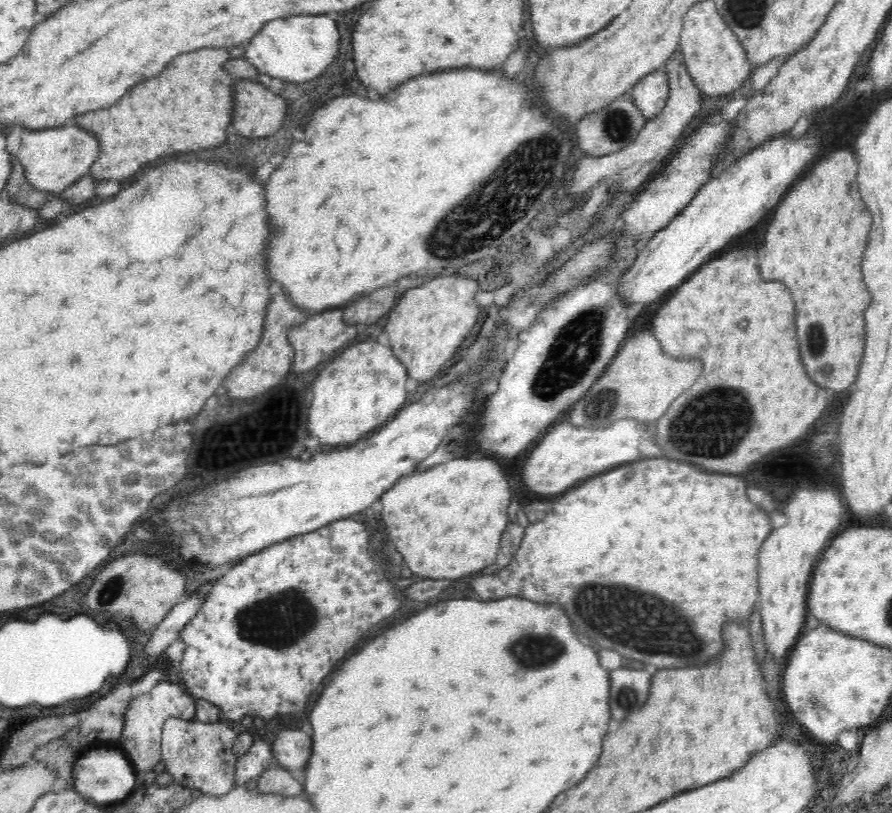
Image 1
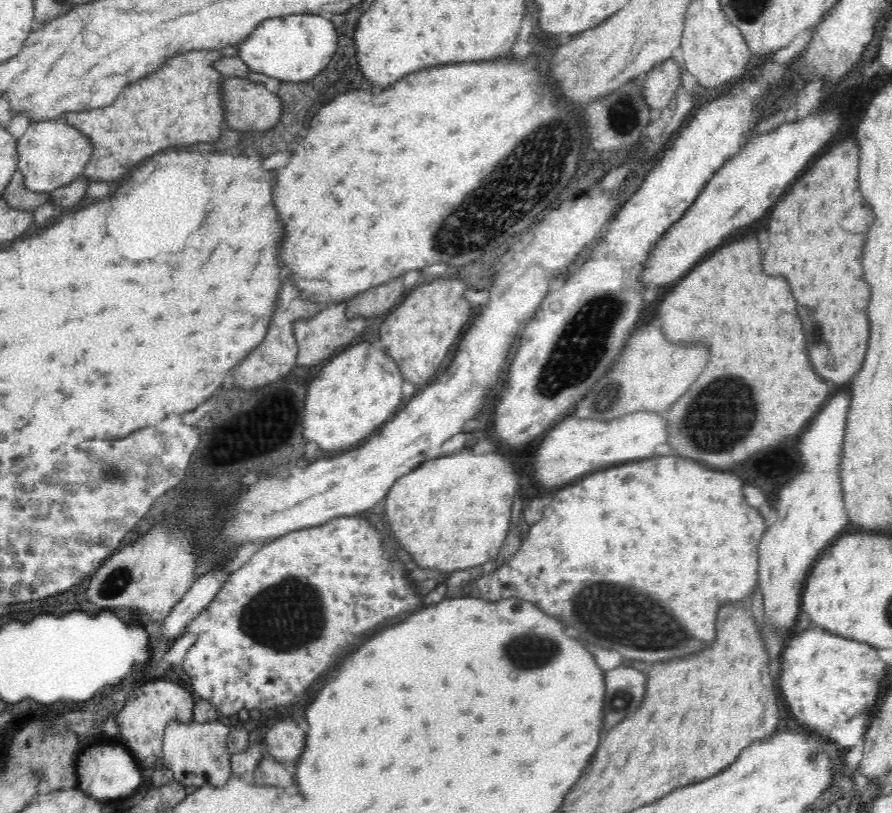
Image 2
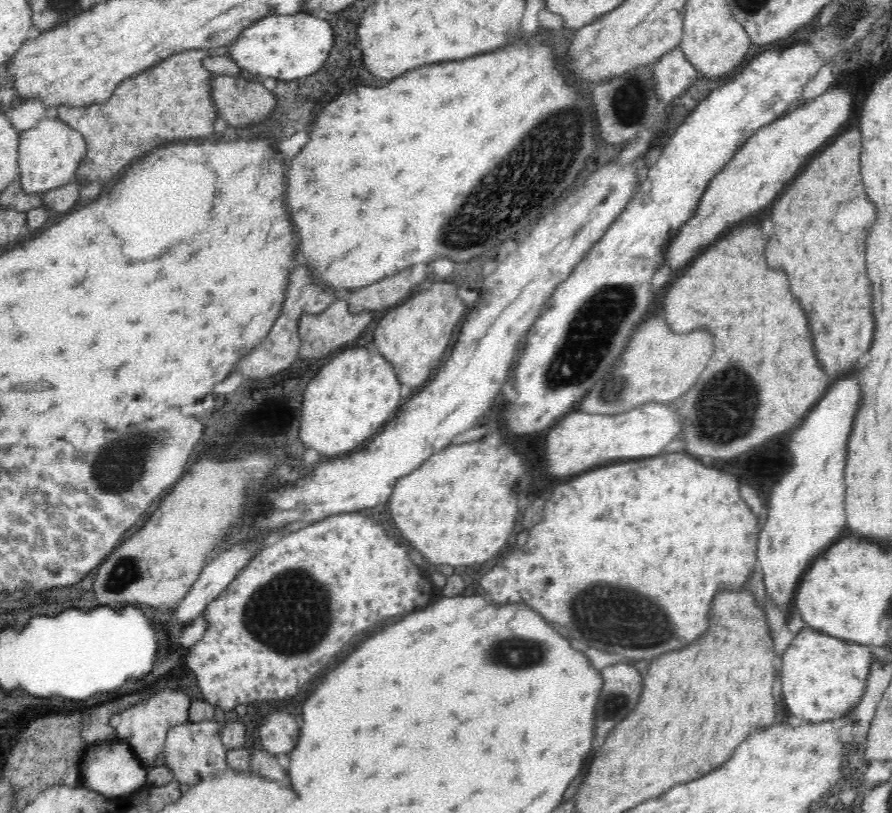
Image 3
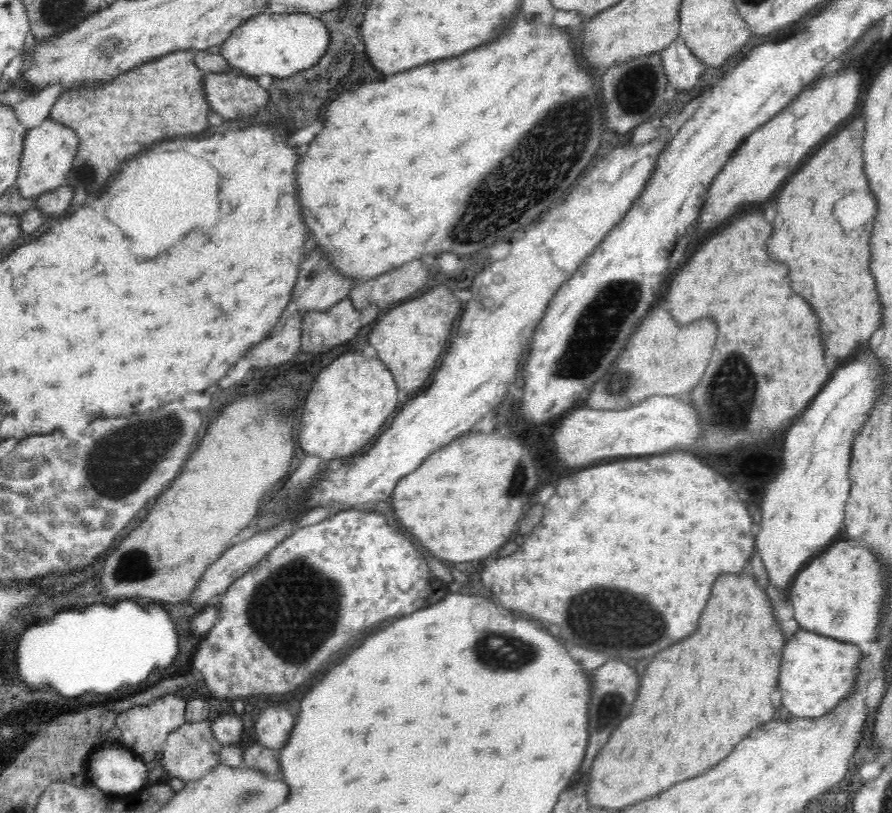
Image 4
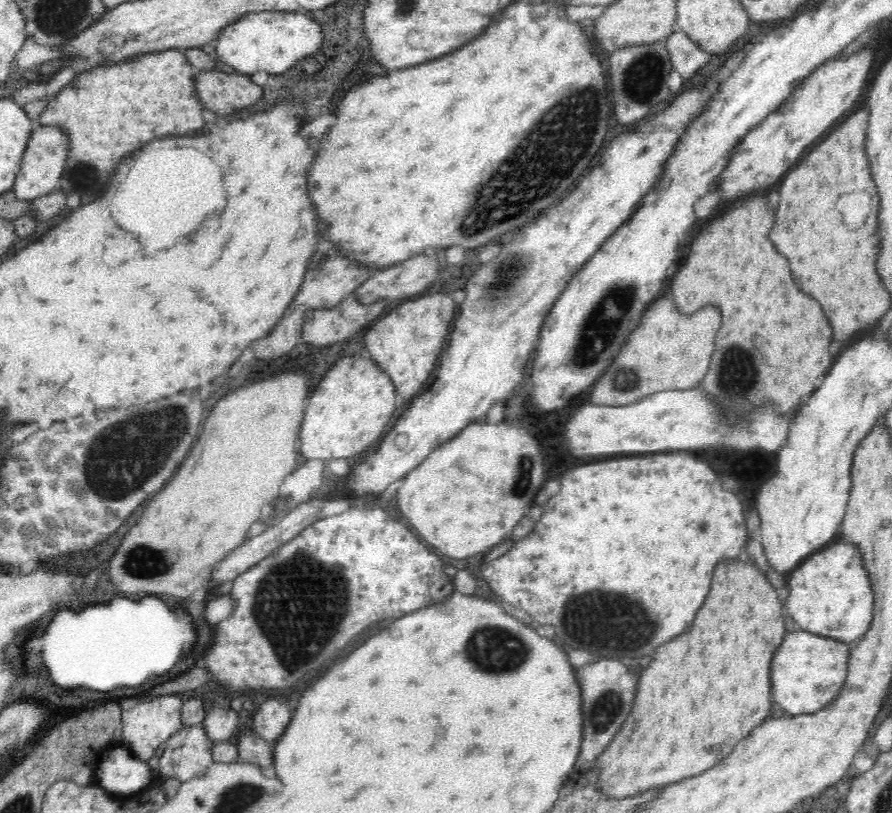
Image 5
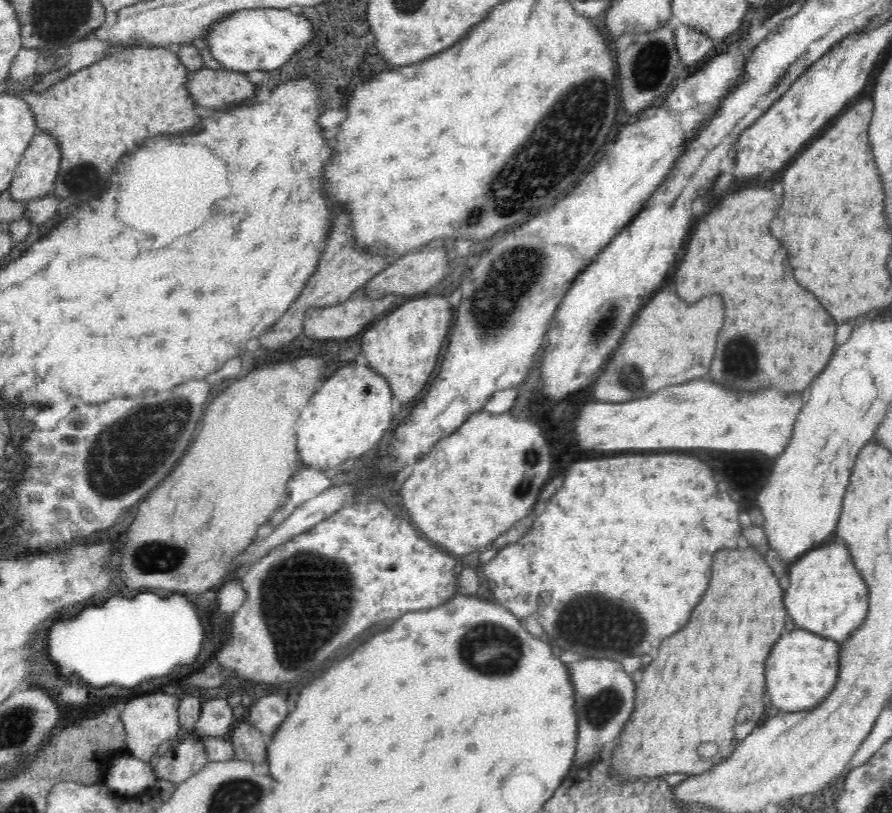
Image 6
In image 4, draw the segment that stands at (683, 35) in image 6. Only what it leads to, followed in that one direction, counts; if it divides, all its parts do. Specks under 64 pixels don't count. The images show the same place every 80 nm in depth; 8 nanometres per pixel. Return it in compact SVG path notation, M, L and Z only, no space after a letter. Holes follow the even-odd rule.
M679 36L676 41L662 49L660 55L662 65L666 69L666 84L672 84L668 86L680 92L698 84L706 66L690 53L682 37Z

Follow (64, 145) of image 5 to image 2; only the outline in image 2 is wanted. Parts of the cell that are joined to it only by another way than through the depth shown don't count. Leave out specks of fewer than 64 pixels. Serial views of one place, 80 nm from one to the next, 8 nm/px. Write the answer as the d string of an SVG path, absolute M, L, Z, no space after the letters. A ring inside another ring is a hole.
M62 119L35 122L31 123L17 140L17 170L23 174L26 188L49 193L80 178L92 154L91 140L82 131L67 125Z

